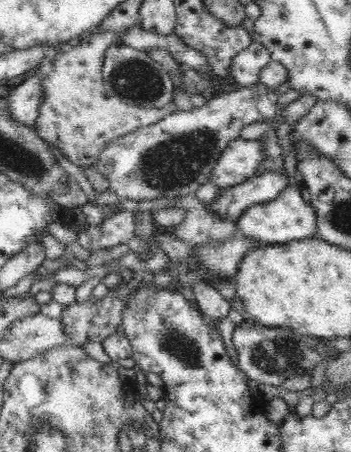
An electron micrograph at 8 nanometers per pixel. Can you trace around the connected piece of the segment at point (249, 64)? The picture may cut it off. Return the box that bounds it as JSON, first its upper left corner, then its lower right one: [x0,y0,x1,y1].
[230,40,270,87]

